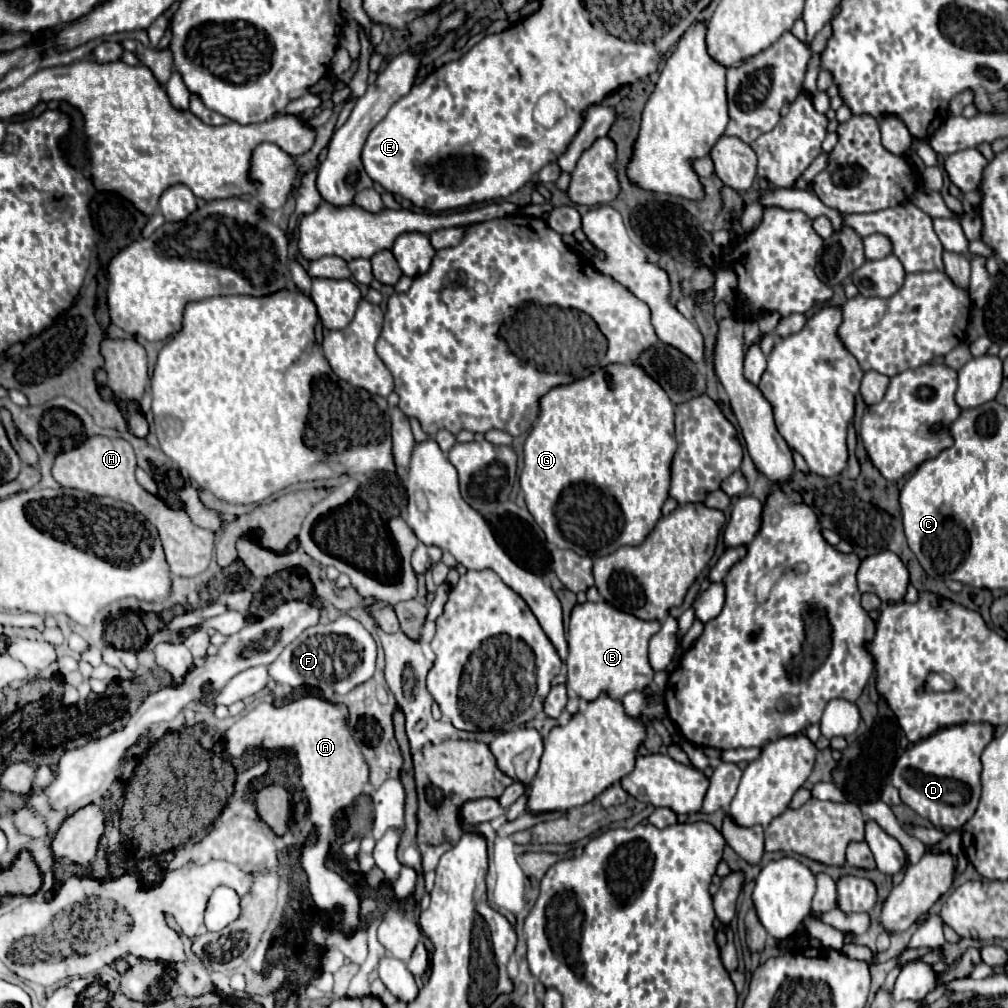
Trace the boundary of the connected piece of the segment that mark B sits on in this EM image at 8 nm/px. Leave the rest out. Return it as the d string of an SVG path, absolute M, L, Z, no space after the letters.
M605 600L577 604L567 632L567 686L583 700L595 700L601 692L607 692L611 698L623 698L631 690L643 690L653 682L655 672L647 660L647 646L659 628L657 620L641 620Z

